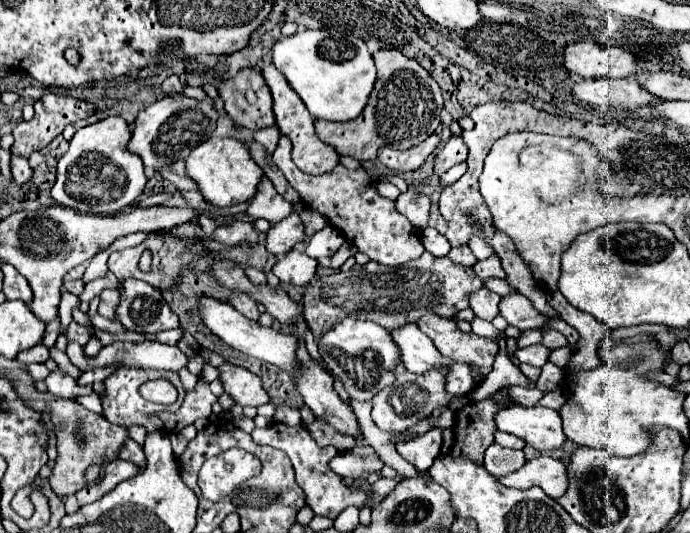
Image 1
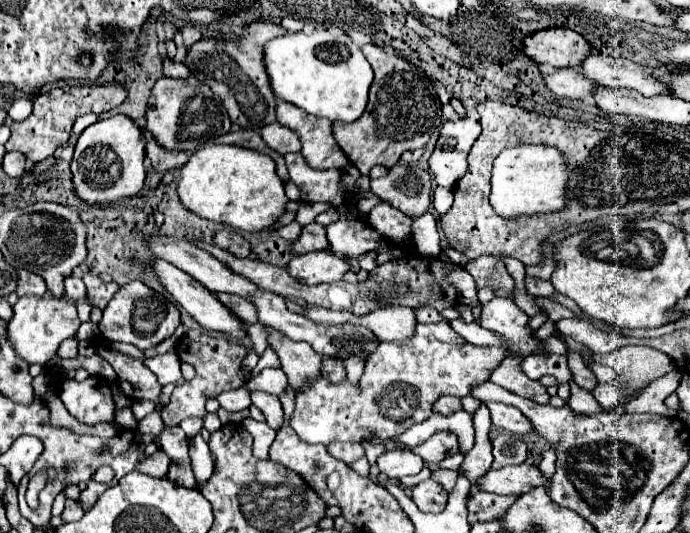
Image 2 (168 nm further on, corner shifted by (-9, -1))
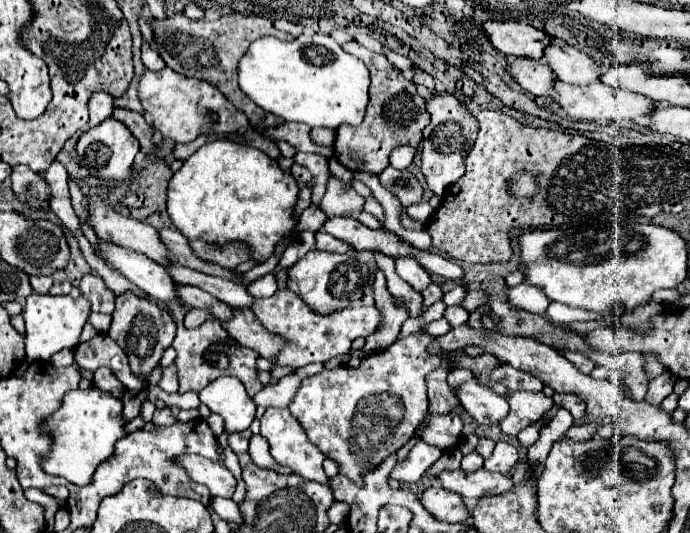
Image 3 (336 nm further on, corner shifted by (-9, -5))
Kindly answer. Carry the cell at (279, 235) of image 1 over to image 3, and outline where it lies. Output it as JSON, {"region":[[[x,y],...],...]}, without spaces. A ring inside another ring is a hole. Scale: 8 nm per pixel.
{"region":[[[317,231],[317,249],[333,251],[333,253],[347,253],[347,251],[351,251],[351,245],[339,241],[337,237],[333,237],[325,231]]]}

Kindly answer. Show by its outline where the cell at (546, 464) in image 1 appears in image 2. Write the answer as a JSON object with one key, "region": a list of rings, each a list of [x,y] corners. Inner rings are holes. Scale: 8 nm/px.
{"region":[[[523,463],[499,471],[491,469],[479,479],[477,489],[497,493],[497,495],[523,495],[535,487],[549,487],[549,485],[551,479],[545,477],[537,465]]]}

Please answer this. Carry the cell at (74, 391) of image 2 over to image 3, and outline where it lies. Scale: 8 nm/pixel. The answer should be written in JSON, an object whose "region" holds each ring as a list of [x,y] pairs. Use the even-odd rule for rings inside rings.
{"region":[[[89,387],[85,391],[67,391],[61,399],[61,407],[49,417],[45,417],[41,423],[41,433],[53,439],[49,455],[41,461],[41,469],[49,475],[65,477],[79,487],[89,485],[95,469],[103,461],[113,457],[115,443],[127,435],[125,423],[127,421],[123,419],[123,403],[111,393],[97,387]]]}

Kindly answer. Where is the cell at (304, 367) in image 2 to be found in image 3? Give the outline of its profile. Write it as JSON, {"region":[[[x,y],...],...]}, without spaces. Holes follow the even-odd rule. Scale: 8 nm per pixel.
{"region":[[[233,309],[233,317],[227,321],[221,321],[221,325],[231,339],[235,339],[243,347],[257,351],[261,357],[269,361],[271,361],[271,353],[279,349],[279,341],[271,341],[271,337],[263,333],[263,325],[255,321],[255,315],[251,315],[251,309]]]}

